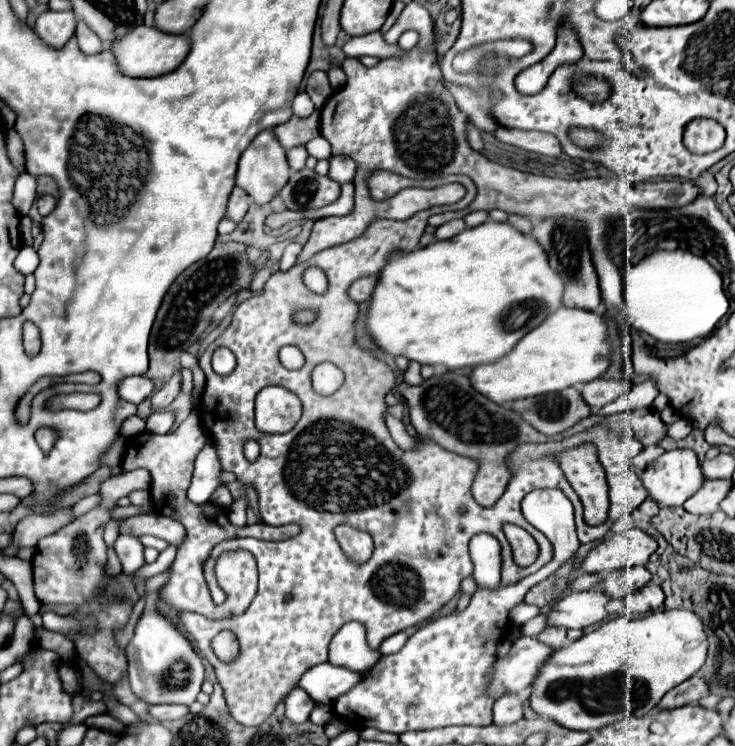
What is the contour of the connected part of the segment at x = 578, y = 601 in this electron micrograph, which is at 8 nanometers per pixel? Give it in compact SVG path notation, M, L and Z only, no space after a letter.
M587 590L587 592L567 592L553 608L551 612L547 614L547 626L549 628L587 628L587 626L593 626L597 622L601 622L603 618L607 618L607 606L609 598L605 594L599 594L599 592L593 592L593 590Z

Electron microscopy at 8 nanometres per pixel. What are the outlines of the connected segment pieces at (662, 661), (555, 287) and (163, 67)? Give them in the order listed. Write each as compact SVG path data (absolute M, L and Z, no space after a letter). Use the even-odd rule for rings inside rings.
M657 610L649 616L619 616L597 630L583 634L567 648L555 650L539 668L533 680L529 706L539 716L545 716L569 730L595 730L613 724L625 716L645 716L673 686L699 672L705 662L707 640L703 624L695 612L689 610Z
M489 220L449 240L431 242L413 252L391 252L369 300L365 328L371 340L391 356L405 356L407 360L429 366L443 364L447 370L473 368L505 356L525 332L541 324L549 312L561 306L561 292L563 280L549 268L541 246L509 222L499 224Z
M137 26L135 30L127 32L125 36L115 38L111 44L111 52L117 60L117 66L127 76L155 78L155 76L163 76L163 74L173 72L185 60L187 52L189 52L189 36L187 34L173 36L173 34L157 32L155 28L149 28L149 26Z

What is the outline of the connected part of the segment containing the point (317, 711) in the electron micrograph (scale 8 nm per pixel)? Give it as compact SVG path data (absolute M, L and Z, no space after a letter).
M316 703L309 720L314 724L324 726L332 715L333 711L330 705Z

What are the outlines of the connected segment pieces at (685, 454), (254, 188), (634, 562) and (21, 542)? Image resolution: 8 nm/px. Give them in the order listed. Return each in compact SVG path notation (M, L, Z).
M693 450L663 452L657 460L647 464L647 468L643 468L637 476L643 488L647 490L647 498L655 500L661 506L681 506L687 498L691 498L697 492L697 488L701 488L701 482L703 482L701 468Z
M265 130L241 154L239 170L237 170L237 186L249 194L253 204L265 206L281 192L281 188L289 180L289 174L291 174L291 170L289 170L289 164L285 158L285 148L281 148L281 144L277 142L277 138L273 136L271 130Z
M631 528L623 534L611 534L603 538L581 562L579 574L607 574L611 570L643 566L649 556L655 552L657 542L641 532L639 528Z
M61 508L61 510L53 510L49 514L29 514L25 518L19 520L17 528L15 528L15 542L13 548L5 548L3 552L13 556L17 548L21 546L35 546L37 540L41 536L53 534L59 528L63 528L65 524L69 524L75 518L73 508Z

